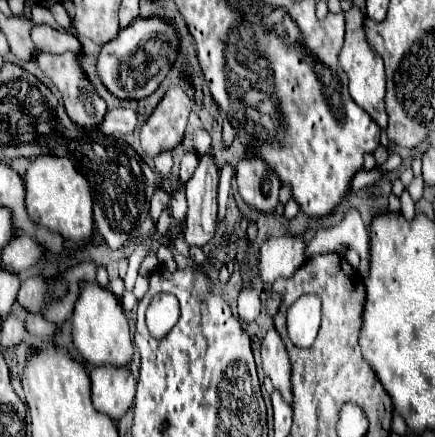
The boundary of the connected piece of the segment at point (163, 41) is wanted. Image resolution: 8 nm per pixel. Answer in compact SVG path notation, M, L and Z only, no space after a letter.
M159 17L137 19L105 43L97 57L97 73L107 91L119 99L143 99L151 95L167 77L177 55L177 33Z

